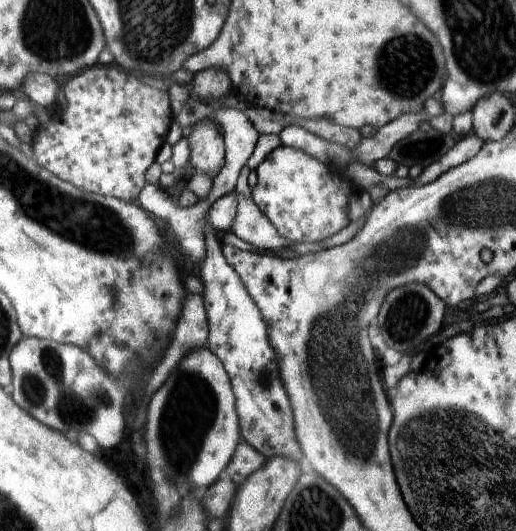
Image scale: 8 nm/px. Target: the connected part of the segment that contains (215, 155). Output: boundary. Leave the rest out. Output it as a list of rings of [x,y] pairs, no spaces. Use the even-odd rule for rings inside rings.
[[[202,119],[193,125],[190,134],[187,138],[187,143],[190,149],[190,170],[196,170],[201,173],[209,173],[211,177],[217,176],[218,172],[225,164],[225,141],[224,135],[219,133],[213,119]]]

